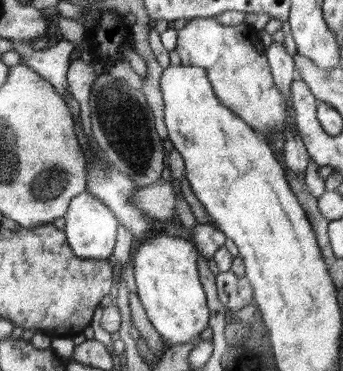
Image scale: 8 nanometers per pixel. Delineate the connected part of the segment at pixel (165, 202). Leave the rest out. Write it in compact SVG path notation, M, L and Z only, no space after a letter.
M165 177L155 184L144 187L133 194L133 204L147 212L147 216L161 223L167 222L177 214L176 193L173 191L171 179Z

